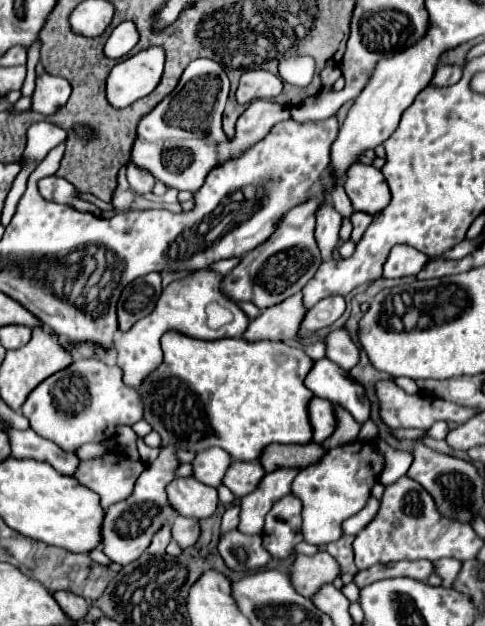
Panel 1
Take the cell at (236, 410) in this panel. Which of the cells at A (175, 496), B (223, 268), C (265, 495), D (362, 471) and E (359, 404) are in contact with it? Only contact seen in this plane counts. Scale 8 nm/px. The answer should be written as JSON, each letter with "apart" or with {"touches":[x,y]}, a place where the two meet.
{"A":"apart","B":"apart","C":"apart","D":"apart","E":{"touches":[306,377]}}

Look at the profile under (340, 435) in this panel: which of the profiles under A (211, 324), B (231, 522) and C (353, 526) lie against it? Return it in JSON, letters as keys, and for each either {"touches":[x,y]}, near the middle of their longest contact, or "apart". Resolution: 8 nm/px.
{"A":"apart","B":"apart","C":"apart"}

